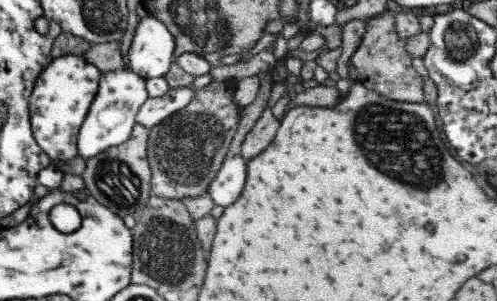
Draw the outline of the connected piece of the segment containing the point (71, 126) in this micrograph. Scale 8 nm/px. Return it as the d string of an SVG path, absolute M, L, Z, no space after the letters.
M78 55L53 58L38 76L29 99L31 128L36 143L52 161L66 162L79 155L77 135L98 91L100 78L101 71Z

